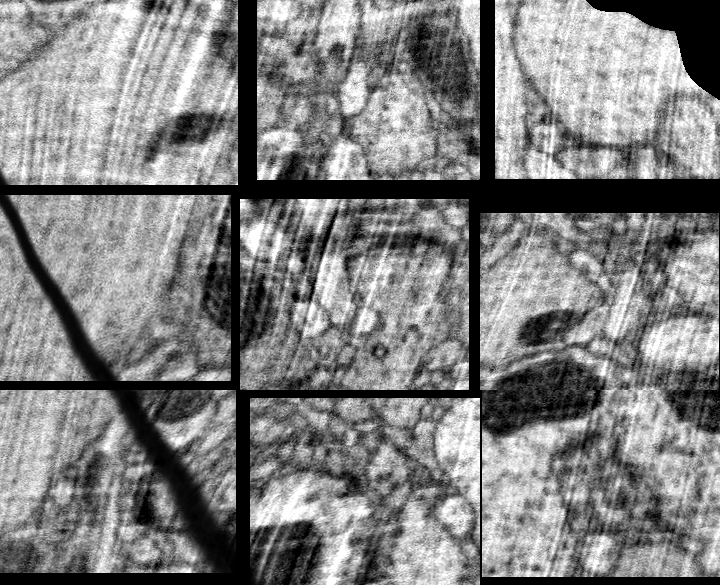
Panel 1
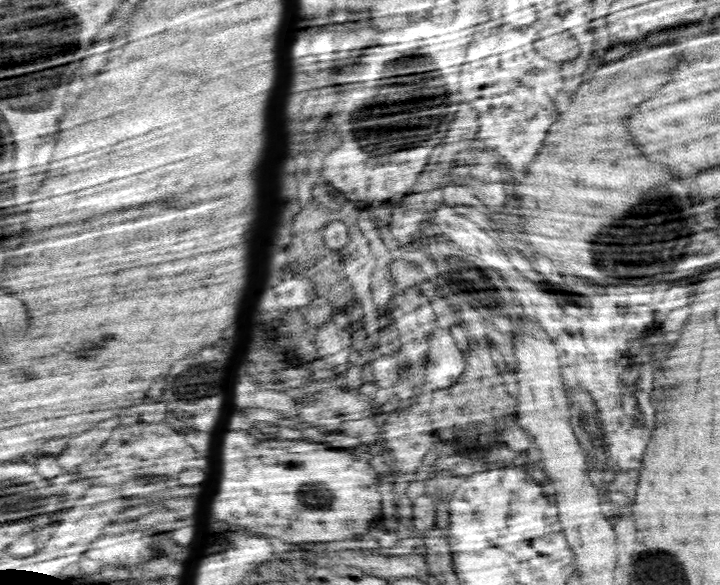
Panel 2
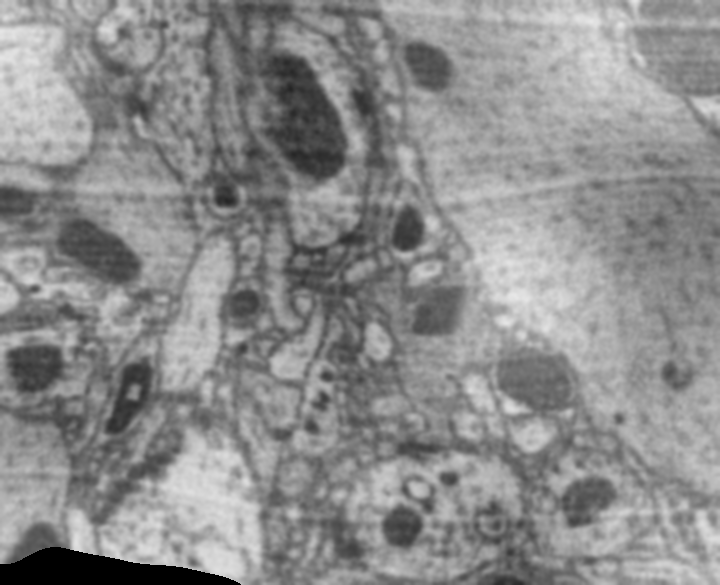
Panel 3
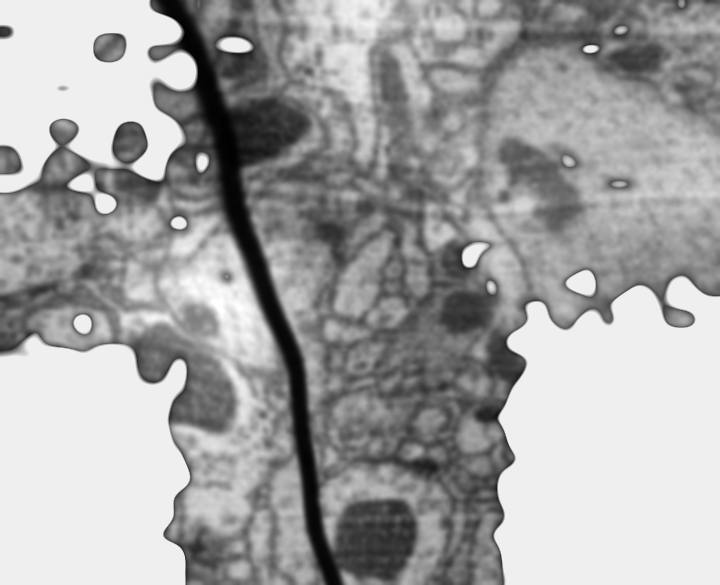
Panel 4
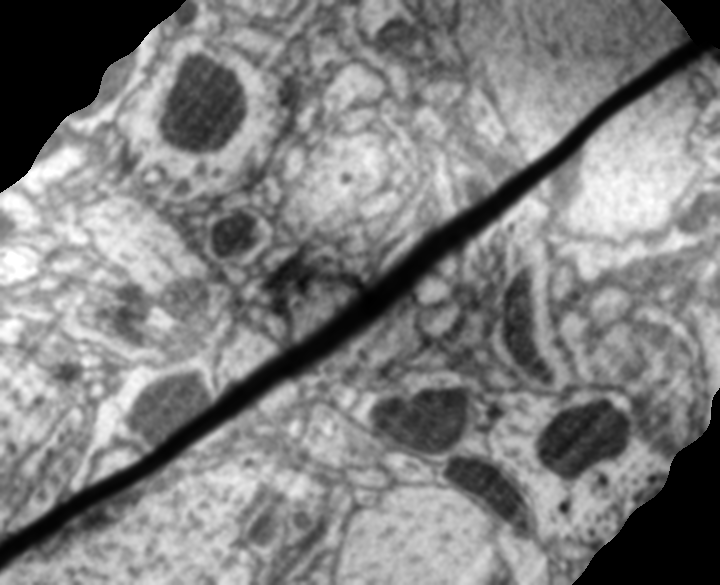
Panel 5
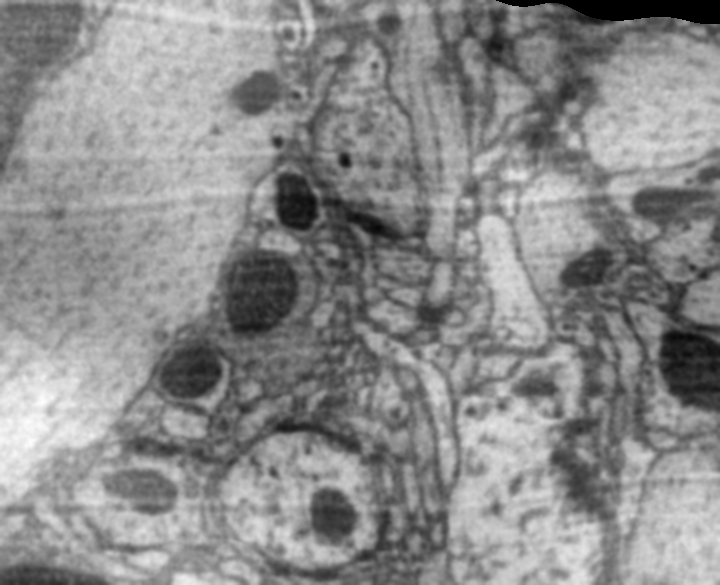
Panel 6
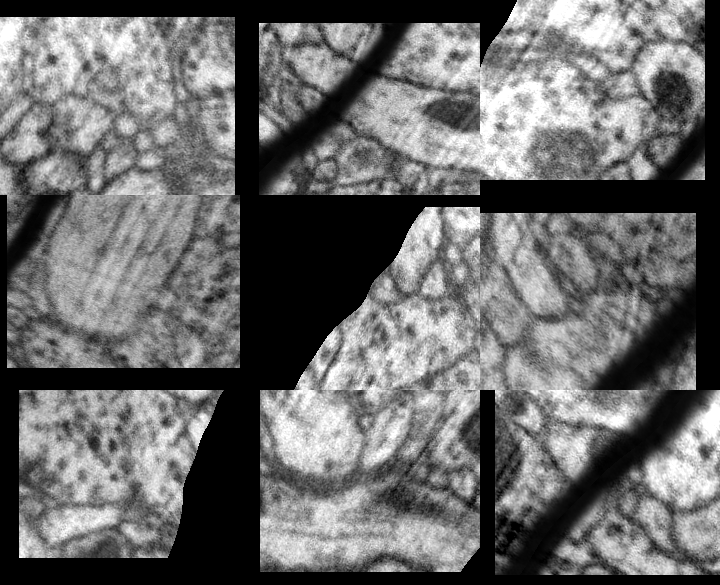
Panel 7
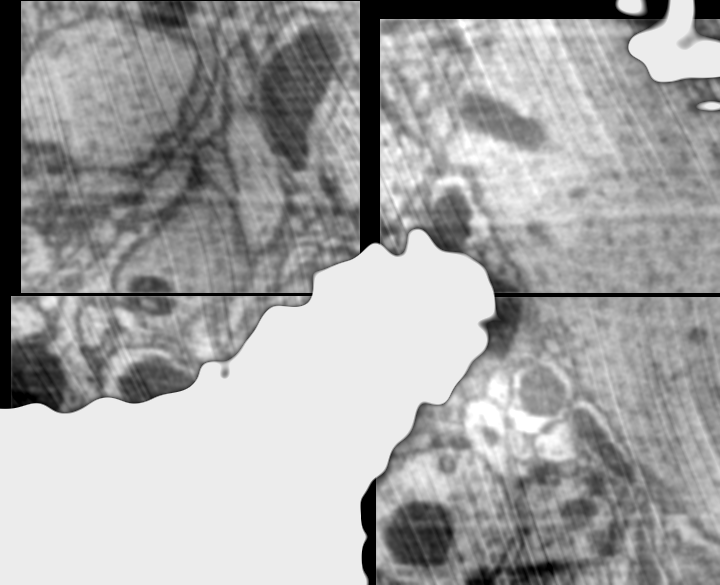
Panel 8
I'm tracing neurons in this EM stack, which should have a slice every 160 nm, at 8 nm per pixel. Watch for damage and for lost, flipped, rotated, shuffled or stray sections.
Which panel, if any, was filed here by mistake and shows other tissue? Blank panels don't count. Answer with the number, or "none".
7

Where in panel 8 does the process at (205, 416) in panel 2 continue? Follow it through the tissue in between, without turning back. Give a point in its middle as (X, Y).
(557, 444)

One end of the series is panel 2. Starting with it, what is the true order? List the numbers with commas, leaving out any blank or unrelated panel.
2, 3, 6, 8, 1, 4, 5

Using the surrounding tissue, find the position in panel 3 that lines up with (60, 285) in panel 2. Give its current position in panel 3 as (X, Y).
(704, 253)

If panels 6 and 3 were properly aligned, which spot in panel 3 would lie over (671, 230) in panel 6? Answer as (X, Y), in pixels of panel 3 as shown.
(23, 235)

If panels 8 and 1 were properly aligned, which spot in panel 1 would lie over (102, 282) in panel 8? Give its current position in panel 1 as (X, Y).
(620, 294)

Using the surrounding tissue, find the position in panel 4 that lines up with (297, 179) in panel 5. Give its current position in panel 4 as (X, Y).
(373, 440)

